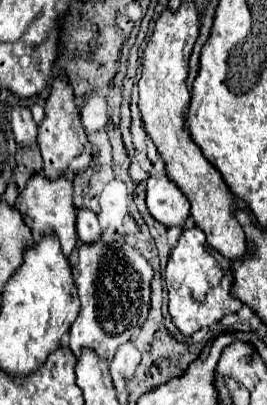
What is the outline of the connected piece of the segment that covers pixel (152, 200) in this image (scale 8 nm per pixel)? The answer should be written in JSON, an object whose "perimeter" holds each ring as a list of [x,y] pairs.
{"perimeter":[[[154,175],[148,179],[148,193],[146,203],[150,215],[160,221],[162,225],[184,225],[190,217],[188,211],[182,211],[182,207],[176,207],[176,197],[168,195],[168,181],[156,181]]]}

